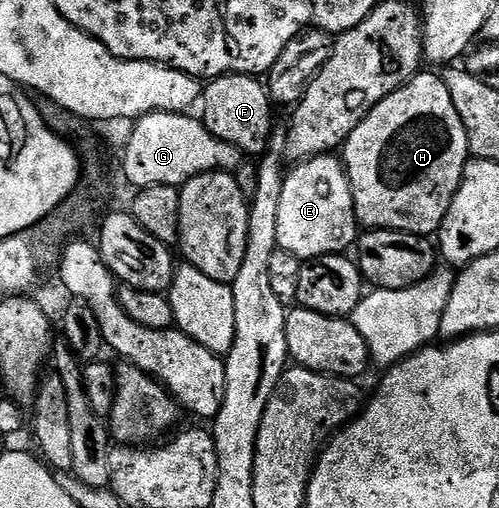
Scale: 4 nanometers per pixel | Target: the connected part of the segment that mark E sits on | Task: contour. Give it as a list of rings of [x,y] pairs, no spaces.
[[[334,155],[308,157],[297,162],[287,172],[284,192],[280,195],[280,212],[276,218],[276,239],[278,247],[284,251],[292,251],[292,255],[309,259],[323,257],[333,253],[345,254],[346,248],[353,246],[360,236],[358,217],[354,214],[352,187],[346,174],[346,167]]]

